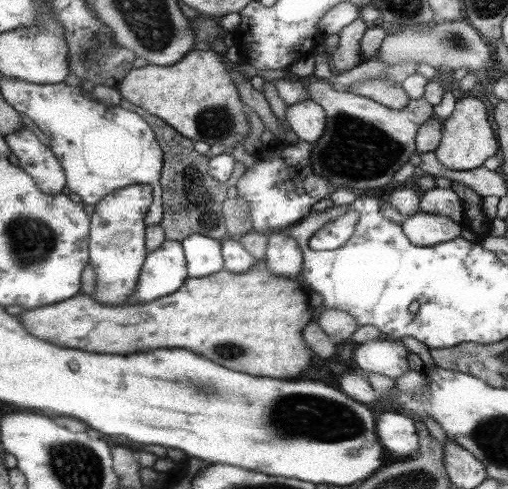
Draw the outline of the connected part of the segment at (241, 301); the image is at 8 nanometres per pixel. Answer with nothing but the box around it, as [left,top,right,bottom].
[17,259,314,379]

